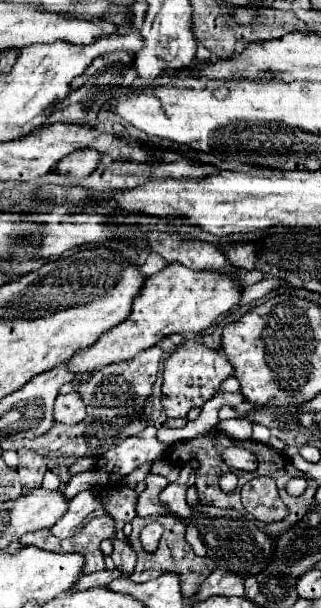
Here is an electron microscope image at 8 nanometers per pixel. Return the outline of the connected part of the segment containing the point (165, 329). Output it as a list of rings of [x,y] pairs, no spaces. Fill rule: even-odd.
[[[170,264],[162,272],[148,278],[132,302],[130,316],[118,326],[104,332],[96,344],[86,350],[74,352],[68,360],[68,370],[72,374],[88,374],[96,372],[102,366],[114,362],[126,362],[134,358],[138,352],[156,346],[162,338],[170,334],[186,334],[186,332],[204,332],[212,326],[212,322],[238,304],[242,290],[238,290],[238,280],[218,274],[218,272],[192,272],[182,264]]]

